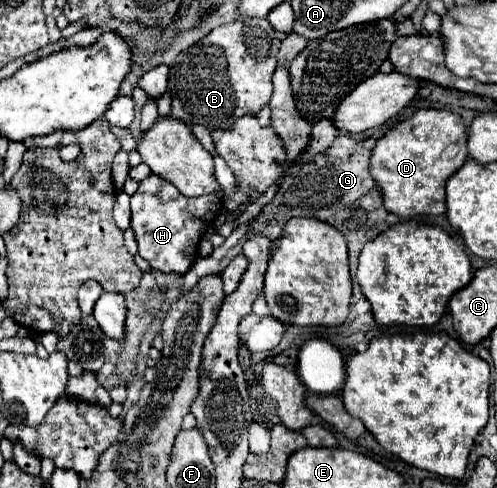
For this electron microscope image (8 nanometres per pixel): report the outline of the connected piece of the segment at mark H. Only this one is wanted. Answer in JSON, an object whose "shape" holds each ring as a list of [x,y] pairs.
{"shape":[[[149,175],[139,183],[137,193],[131,197],[131,229],[139,243],[139,255],[151,269],[163,273],[185,275],[197,257],[197,245],[207,227],[213,225],[221,209],[223,193],[205,197],[185,197],[175,185],[169,185],[157,175]]]}

